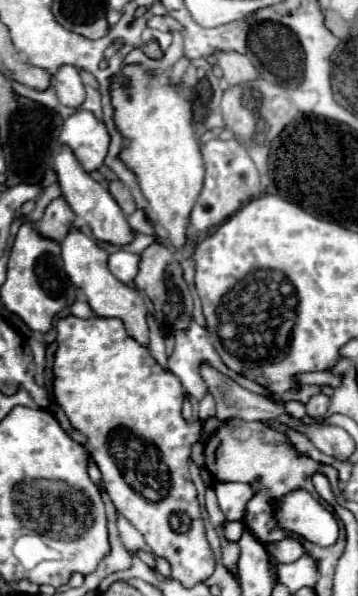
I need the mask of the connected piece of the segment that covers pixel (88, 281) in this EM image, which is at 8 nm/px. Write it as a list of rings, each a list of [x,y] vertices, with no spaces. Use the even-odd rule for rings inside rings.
[[[70,229],[70,233],[66,235],[66,239],[60,243],[62,247],[62,261],[64,261],[64,269],[68,273],[68,277],[74,281],[76,287],[80,287],[92,307],[92,311],[98,317],[118,317],[124,325],[126,331],[142,345],[148,345],[148,323],[146,323],[146,303],[142,293],[136,287],[124,285],[122,281],[118,281],[110,269],[108,269],[108,253],[86,233],[78,231],[78,229]]]

